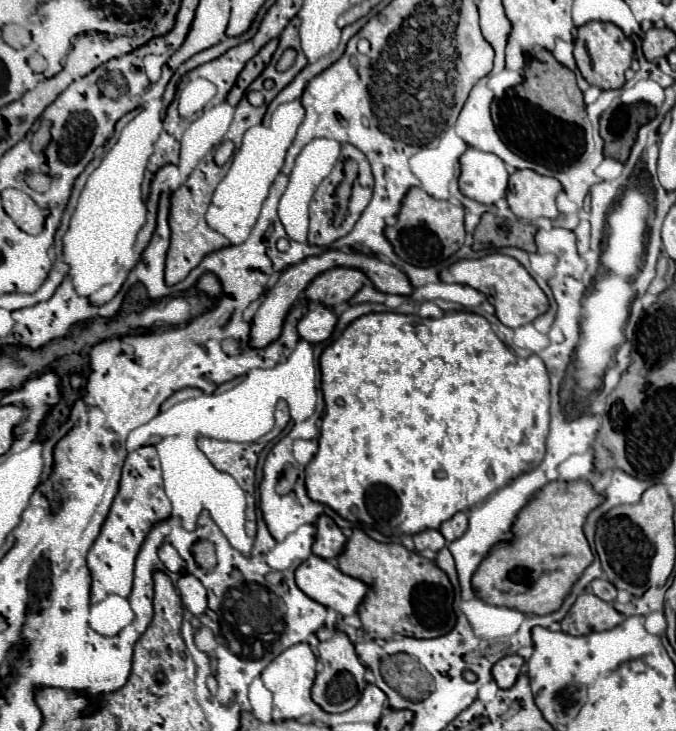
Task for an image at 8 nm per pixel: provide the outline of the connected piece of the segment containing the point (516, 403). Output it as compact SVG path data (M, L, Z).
M369 313L355 319L339 339L335 339L319 359L321 365L321 389L325 397L325 417L321 423L319 451L305 467L305 487L313 501L329 505L335 513L351 523L363 523L377 529L383 535L415 535L423 529L439 529L439 525L451 519L457 511L465 511L493 491L505 487L521 473L537 467L545 455L545 439L549 433L549 375L543 361L537 355L527 359L517 357L495 335L491 323L477 313L445 313L441 319L423 319L419 315L399 313Z

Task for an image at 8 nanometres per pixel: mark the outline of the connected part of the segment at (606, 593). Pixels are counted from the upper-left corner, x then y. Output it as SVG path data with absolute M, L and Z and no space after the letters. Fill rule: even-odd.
M593 579L593 581L591 581L591 591L593 591L599 599L603 599L603 601L607 601L607 603L613 603L615 597L617 597L617 589L615 589L607 579Z

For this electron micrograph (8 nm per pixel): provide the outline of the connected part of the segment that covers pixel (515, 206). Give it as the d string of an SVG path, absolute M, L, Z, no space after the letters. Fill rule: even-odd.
M517 169L509 177L507 203L517 217L527 221L537 217L557 219L559 211L555 197L561 189L563 187L555 177L545 177L531 169Z

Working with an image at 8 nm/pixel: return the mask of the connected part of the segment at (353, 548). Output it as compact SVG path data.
M357 527L347 539L337 561L345 575L361 579L365 585L369 585L365 599L357 607L363 631L369 637L391 639L395 633L401 633L431 639L453 629L453 587L447 575L433 561L427 561L415 551L407 551L403 545L379 543Z

